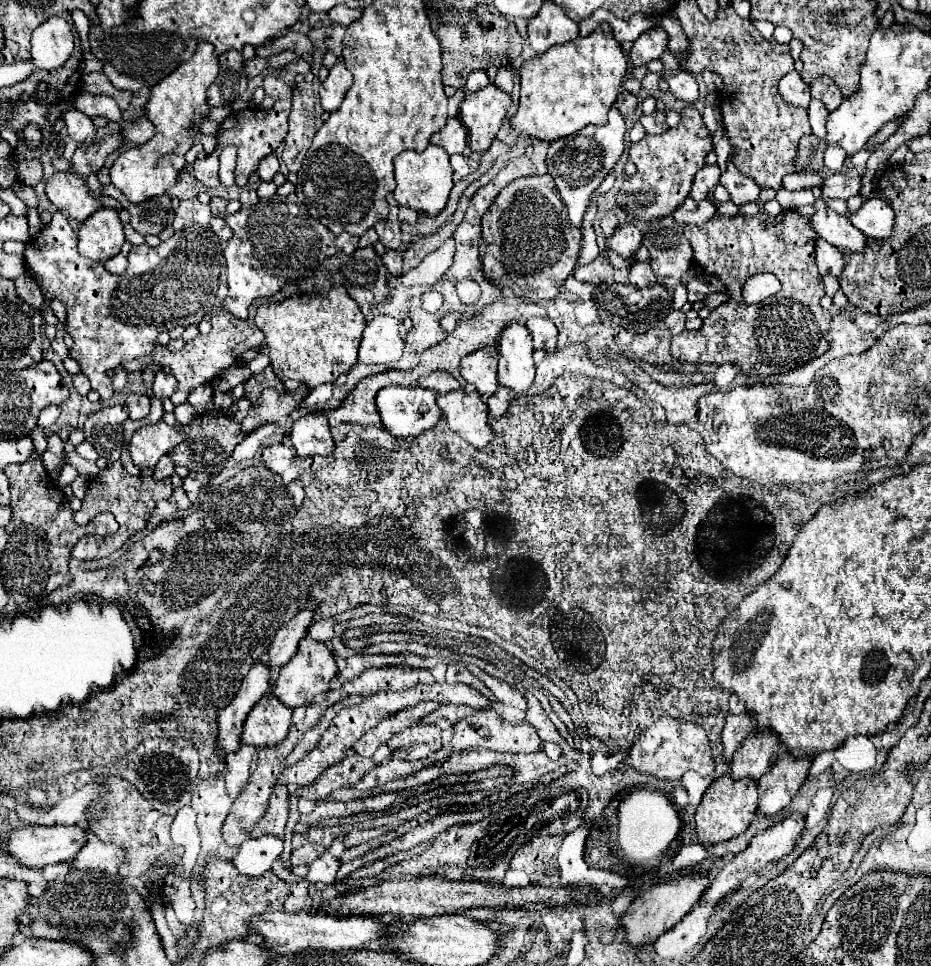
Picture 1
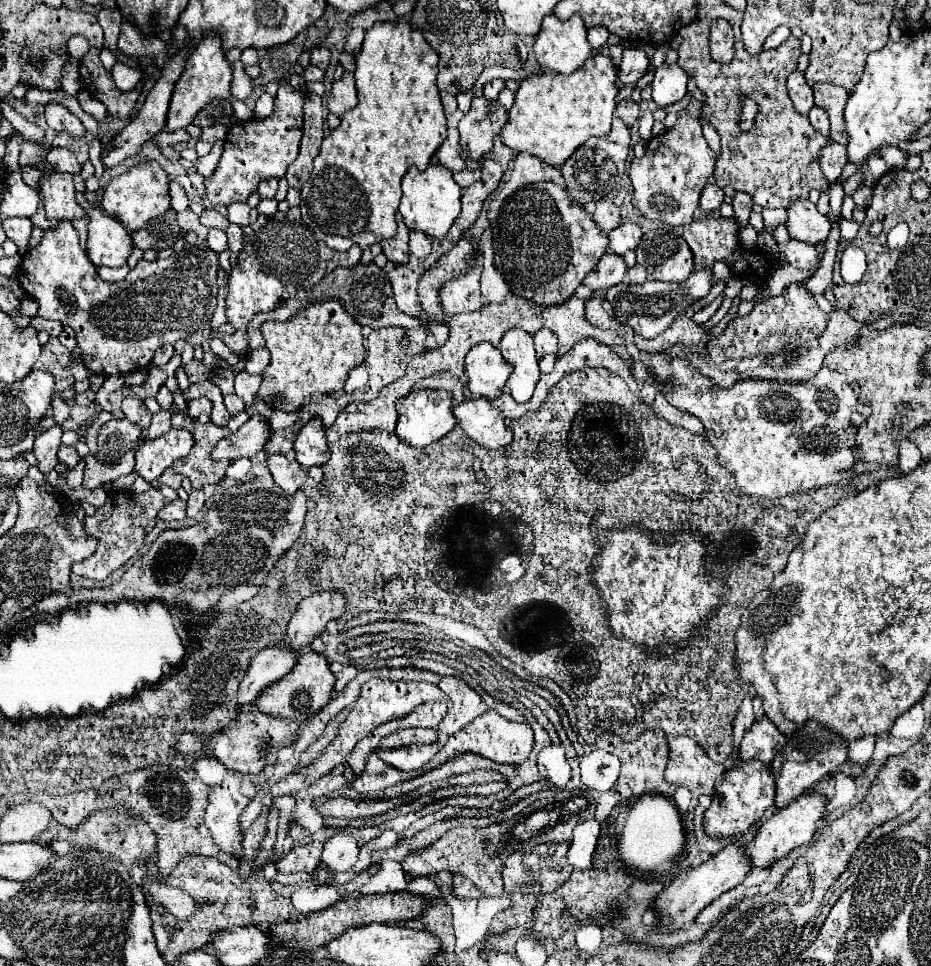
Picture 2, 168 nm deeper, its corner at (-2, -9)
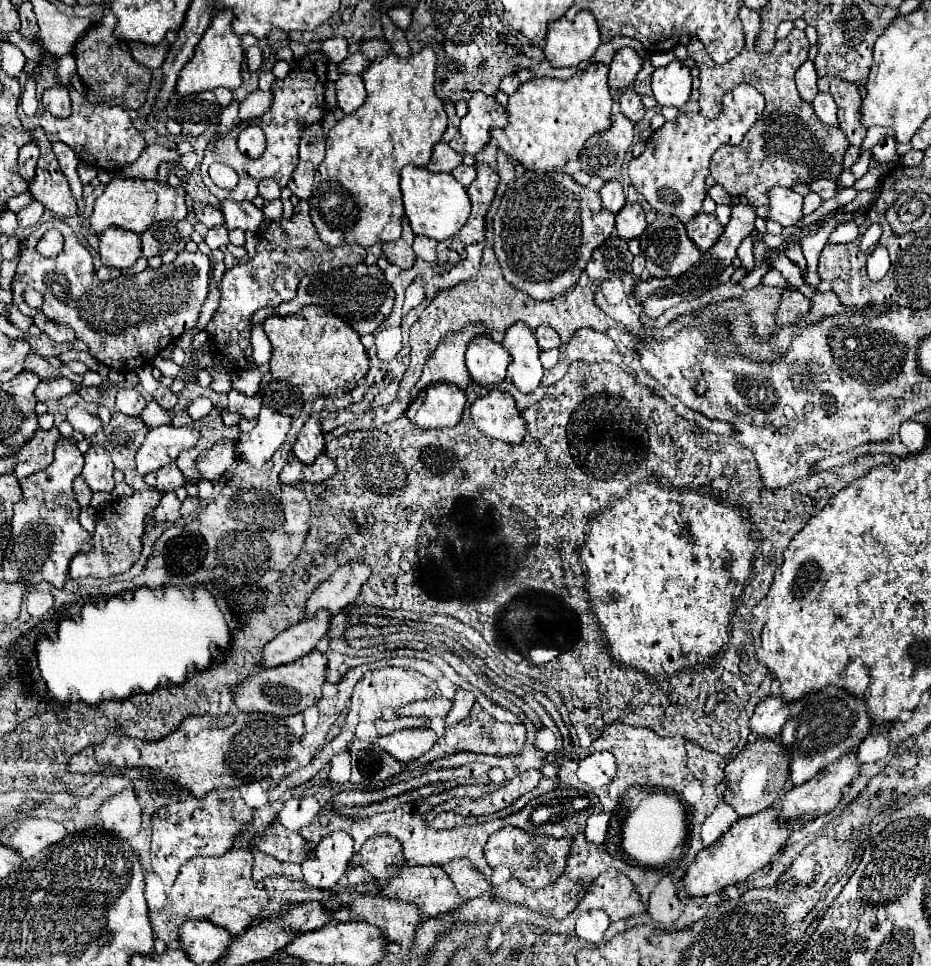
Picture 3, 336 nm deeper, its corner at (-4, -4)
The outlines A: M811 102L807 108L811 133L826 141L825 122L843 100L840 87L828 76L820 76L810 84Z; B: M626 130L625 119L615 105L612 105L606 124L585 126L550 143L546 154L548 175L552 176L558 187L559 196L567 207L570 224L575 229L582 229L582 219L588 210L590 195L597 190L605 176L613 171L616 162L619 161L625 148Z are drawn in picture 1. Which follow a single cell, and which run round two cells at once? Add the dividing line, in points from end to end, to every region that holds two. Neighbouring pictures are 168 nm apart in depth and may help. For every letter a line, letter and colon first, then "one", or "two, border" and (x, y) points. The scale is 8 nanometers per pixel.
A: two, border (811, 99), (817, 98), (830, 113)
B: one

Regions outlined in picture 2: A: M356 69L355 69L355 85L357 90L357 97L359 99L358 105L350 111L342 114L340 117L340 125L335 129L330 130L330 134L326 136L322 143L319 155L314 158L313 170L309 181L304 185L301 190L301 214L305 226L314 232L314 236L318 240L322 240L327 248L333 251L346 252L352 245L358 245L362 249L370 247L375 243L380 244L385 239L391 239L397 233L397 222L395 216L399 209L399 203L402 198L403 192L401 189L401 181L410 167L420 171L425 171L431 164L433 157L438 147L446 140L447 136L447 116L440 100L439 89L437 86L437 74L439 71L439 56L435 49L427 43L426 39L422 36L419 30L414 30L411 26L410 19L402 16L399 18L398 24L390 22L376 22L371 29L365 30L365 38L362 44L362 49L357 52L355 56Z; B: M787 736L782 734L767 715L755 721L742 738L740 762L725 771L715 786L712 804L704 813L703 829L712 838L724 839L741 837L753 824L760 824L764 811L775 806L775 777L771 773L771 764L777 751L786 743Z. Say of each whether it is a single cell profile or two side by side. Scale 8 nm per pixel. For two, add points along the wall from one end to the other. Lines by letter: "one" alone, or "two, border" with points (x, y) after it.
A: one
B: two, border (741, 761), (755, 756), (765, 764), (770, 765)

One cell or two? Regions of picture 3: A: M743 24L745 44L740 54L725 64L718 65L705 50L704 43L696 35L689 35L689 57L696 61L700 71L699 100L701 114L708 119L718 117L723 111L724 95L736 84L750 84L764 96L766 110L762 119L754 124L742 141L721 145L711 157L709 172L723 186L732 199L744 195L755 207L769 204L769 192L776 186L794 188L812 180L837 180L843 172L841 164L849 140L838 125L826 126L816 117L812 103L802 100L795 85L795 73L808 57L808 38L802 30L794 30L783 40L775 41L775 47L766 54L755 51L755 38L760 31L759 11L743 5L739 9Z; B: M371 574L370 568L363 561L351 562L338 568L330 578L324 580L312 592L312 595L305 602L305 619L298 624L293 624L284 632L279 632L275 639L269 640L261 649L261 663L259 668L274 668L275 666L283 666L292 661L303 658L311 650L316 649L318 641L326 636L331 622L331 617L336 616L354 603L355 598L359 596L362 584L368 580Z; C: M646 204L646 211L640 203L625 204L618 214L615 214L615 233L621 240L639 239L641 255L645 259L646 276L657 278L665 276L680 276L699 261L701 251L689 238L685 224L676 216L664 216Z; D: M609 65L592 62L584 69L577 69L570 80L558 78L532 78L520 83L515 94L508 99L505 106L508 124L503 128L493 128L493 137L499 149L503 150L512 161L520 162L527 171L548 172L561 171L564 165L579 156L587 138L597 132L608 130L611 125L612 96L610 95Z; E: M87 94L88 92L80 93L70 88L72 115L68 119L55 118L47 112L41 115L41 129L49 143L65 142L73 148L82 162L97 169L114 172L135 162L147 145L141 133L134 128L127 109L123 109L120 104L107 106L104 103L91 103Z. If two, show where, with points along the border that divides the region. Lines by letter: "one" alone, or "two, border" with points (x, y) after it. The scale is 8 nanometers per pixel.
A: one
B: two, border (331, 616), (327, 611), (319, 610), (312, 617), (306, 618)
C: two, border (645, 211), (646, 227), (639, 238)
D: one
E: one

